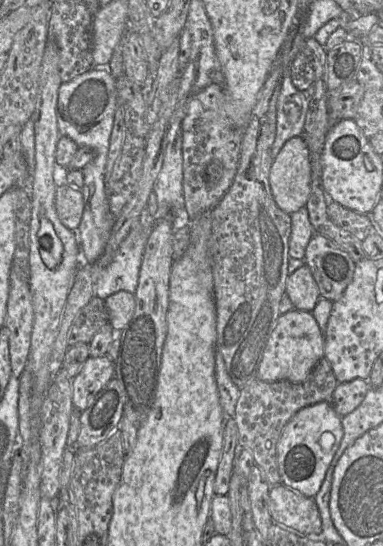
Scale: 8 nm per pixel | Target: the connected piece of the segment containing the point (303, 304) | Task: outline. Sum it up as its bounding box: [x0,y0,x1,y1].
[286,264,321,311]

